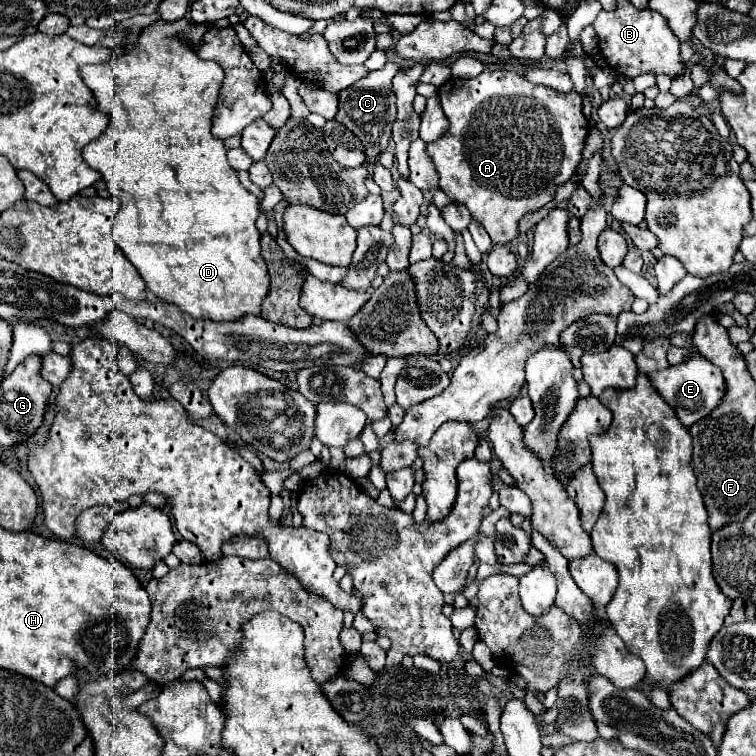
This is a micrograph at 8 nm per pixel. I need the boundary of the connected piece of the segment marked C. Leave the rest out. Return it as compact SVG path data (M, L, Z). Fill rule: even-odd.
M388 61L382 69L370 71L368 77L360 79L352 87L338 93L340 107L338 107L338 113L334 119L340 121L342 125L346 125L366 147L366 163L364 165L374 163L376 157L388 147L392 123L396 117L396 105L394 105L396 99L392 95L392 77L398 73L398 69L400 69L398 63Z

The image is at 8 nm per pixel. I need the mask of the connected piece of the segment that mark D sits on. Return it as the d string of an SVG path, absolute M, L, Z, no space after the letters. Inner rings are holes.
M186 19L172 21L172 23L158 21L158 23L152 23L152 25L148 25L148 27L144 27L140 31L138 45L132 51L116 49L116 55L110 61L100 63L100 65L84 65L80 69L80 75L84 77L84 83L92 89L92 93L94 93L94 97L98 101L98 109L104 111L110 117L108 131L102 133L92 143L88 143L84 147L82 155L84 155L84 161L94 171L100 171L104 175L107 190L120 203L120 211L118 211L116 223L114 223L114 241L124 251L128 261L138 269L138 273L146 281L148 289L154 295L158 295L160 299L164 299L168 303L174 303L180 311L188 313L194 319L208 319L208 321L218 323L218 321L238 321L240 317L246 317L246 315L260 315L260 303L264 301L264 295L268 295L270 277L268 277L268 267L264 265L264 259L260 255L260 231L256 229L256 217L260 215L260 203L258 203L256 195L252 195L250 191L246 191L240 185L240 181L236 177L236 171L226 161L224 143L210 133L212 111L214 111L214 105L218 101L220 83L224 79L222 67L218 63L214 63L214 61L202 61L186 43L180 41L182 33L184 33L184 37L190 37L192 41L200 41L204 31L206 31L206 25L194 25L194 23L186 21Z

